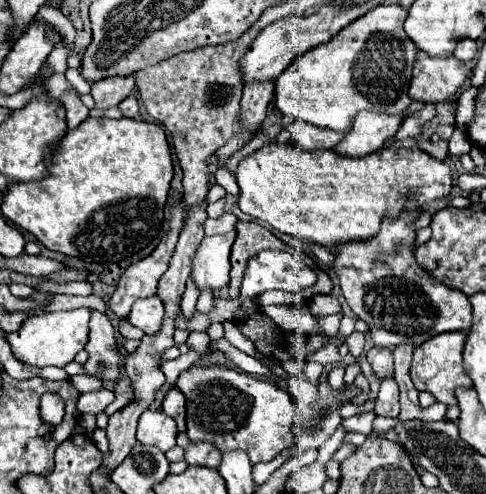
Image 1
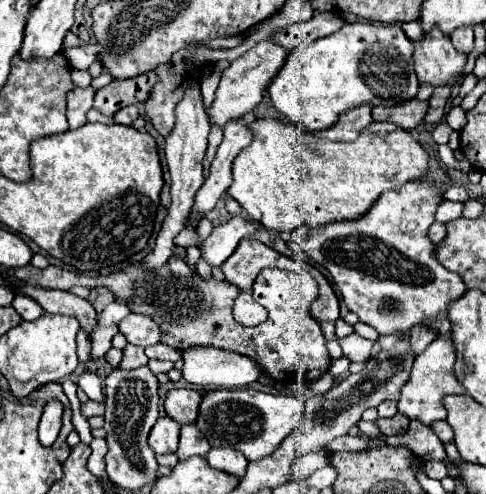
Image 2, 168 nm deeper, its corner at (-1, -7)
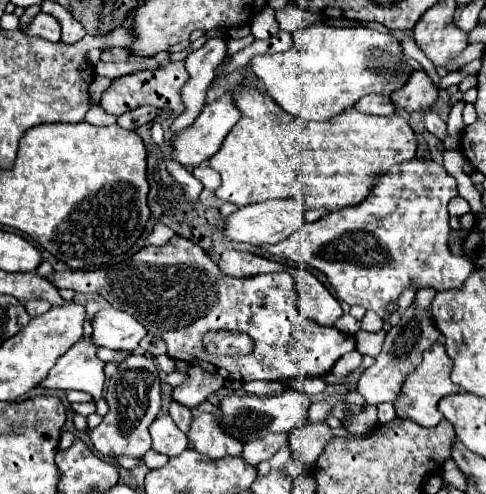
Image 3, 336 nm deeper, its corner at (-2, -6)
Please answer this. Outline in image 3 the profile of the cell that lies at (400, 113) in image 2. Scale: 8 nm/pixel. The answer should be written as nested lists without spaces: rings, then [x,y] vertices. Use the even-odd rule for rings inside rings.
[[[413,71],[407,85],[403,85],[399,91],[395,91],[391,95],[391,99],[393,99],[395,107],[405,109],[409,113],[427,111],[437,101],[437,89],[425,71]]]

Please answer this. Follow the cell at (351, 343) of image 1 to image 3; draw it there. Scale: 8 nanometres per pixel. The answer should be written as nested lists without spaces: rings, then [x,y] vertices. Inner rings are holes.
[[[359,329],[355,333],[355,341],[357,341],[357,351],[361,355],[371,355],[371,357],[377,357],[381,347],[383,347],[383,339],[385,339],[385,331],[377,331],[377,333],[369,333],[369,331],[363,331]]]

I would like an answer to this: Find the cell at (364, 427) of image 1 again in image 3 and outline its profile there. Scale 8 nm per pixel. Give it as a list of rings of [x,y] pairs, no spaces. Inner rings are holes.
[[[299,423],[299,427],[289,431],[289,447],[293,453],[303,457],[305,467],[317,463],[317,455],[331,441],[331,429],[327,423]]]

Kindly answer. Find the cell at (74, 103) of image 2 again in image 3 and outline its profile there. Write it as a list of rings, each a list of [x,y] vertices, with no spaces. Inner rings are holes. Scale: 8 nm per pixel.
[[[95,77],[95,81],[93,81],[91,87],[89,87],[89,91],[91,91],[91,99],[97,101],[97,99],[101,97],[101,93],[103,93],[105,89],[109,89],[111,81],[113,81],[113,79],[109,79],[109,77]]]

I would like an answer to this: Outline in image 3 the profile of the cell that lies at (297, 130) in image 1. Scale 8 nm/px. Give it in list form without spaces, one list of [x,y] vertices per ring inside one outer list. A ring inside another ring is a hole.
[[[367,95],[355,103],[355,109],[369,115],[391,115],[395,113],[395,105],[389,95]]]

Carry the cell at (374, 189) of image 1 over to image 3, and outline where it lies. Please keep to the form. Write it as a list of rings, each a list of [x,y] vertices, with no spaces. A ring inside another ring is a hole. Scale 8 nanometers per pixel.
[[[245,81],[233,87],[233,101],[241,111],[241,119],[225,137],[221,149],[209,159],[209,167],[213,167],[221,175],[221,185],[213,191],[215,197],[235,203],[237,207],[251,205],[255,201],[289,199],[293,195],[303,195],[305,209],[325,207],[329,211],[337,211],[347,205],[361,203],[363,197],[369,195],[375,175],[387,171],[387,167],[391,165],[411,161],[417,153],[415,133],[399,115],[377,117],[361,113],[357,109],[345,109],[329,121],[309,121],[307,125],[303,119],[287,115],[265,91],[249,87],[245,85]]]

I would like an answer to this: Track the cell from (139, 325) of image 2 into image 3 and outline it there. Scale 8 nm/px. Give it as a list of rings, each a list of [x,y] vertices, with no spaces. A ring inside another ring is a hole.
[[[115,307],[97,311],[91,319],[91,327],[93,343],[97,347],[107,347],[113,351],[133,351],[139,347],[139,341],[147,335],[145,327],[137,319]]]

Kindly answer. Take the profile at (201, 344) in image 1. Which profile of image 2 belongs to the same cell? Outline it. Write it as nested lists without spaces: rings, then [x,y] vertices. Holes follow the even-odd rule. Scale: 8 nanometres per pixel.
[[[214,346],[188,348],[182,352],[182,360],[182,378],[202,386],[212,384],[224,388],[242,388],[264,374],[256,360]]]

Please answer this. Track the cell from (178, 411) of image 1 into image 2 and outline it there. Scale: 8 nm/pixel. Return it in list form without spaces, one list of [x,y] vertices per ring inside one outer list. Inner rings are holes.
[[[170,390],[164,402],[166,414],[178,424],[194,424],[198,416],[200,394],[196,390]]]

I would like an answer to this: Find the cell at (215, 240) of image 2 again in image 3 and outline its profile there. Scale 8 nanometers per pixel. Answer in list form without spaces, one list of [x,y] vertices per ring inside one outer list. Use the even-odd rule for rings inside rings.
[[[271,199],[271,201],[253,203],[253,205],[245,205],[237,209],[237,213],[225,219],[223,235],[229,241],[245,241],[253,245],[279,243],[287,239],[289,235],[293,235],[295,231],[299,231],[303,223],[305,223],[305,207],[301,199]]]

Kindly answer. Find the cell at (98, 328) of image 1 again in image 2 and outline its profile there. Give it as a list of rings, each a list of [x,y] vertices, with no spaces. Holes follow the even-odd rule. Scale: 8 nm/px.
[[[8,276],[8,280],[20,288],[22,294],[34,298],[46,312],[50,314],[62,314],[62,316],[74,316],[78,318],[80,326],[84,328],[86,336],[90,338],[90,334],[96,330],[98,326],[98,314],[94,310],[94,306],[84,300],[84,298],[78,298],[66,290],[44,290],[44,288],[34,288],[30,284],[22,284],[22,282],[16,282],[14,278]]]

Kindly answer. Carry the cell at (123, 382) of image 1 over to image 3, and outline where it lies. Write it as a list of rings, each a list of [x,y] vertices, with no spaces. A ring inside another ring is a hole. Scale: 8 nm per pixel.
[[[129,355],[123,363],[119,363],[119,371],[107,383],[105,399],[109,403],[109,413],[103,417],[101,425],[89,433],[93,447],[101,455],[143,457],[151,449],[151,435],[147,427],[161,411],[159,383],[161,379],[155,359],[147,359],[145,355]]]

